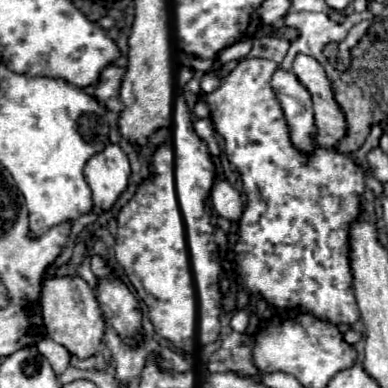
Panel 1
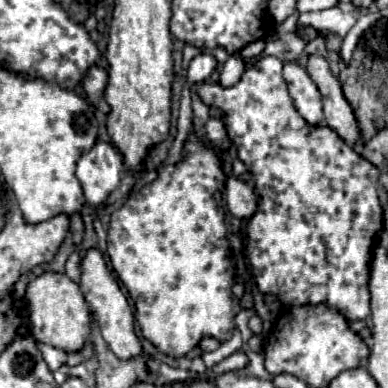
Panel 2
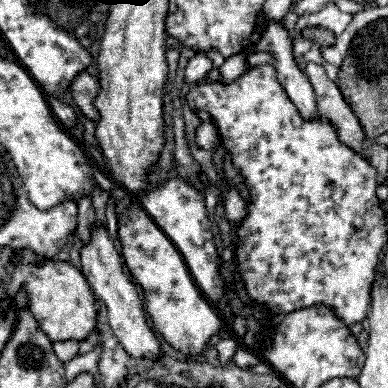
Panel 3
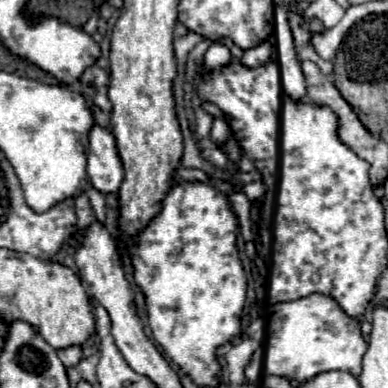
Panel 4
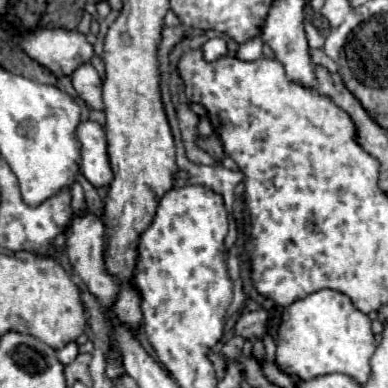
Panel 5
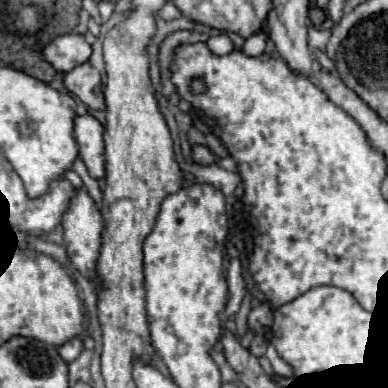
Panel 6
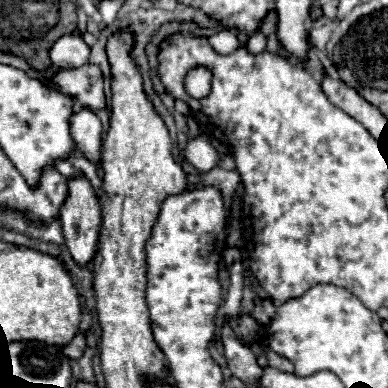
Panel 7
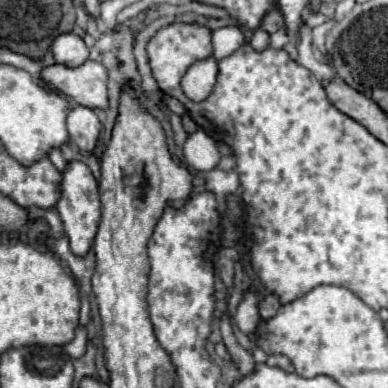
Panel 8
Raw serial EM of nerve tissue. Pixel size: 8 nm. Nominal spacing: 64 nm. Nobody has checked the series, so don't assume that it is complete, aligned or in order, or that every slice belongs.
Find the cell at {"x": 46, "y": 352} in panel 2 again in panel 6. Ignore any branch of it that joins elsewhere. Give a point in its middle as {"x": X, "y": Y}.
{"x": 70, "y": 352}

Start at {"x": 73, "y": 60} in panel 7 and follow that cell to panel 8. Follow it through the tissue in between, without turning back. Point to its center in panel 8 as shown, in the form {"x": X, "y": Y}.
{"x": 69, "y": 50}

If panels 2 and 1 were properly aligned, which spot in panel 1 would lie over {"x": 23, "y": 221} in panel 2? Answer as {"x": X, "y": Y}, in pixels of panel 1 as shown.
{"x": 33, "y": 220}

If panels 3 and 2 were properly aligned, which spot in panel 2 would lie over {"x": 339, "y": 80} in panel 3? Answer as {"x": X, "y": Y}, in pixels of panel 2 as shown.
{"x": 342, "y": 77}

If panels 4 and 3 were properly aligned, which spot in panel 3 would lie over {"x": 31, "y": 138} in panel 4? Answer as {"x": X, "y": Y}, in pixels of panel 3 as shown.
{"x": 34, "y": 129}

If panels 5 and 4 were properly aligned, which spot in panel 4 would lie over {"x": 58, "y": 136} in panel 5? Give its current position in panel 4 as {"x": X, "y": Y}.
{"x": 65, "y": 136}

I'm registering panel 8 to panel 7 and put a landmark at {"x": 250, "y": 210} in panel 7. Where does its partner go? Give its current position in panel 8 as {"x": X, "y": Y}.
{"x": 250, "y": 210}

